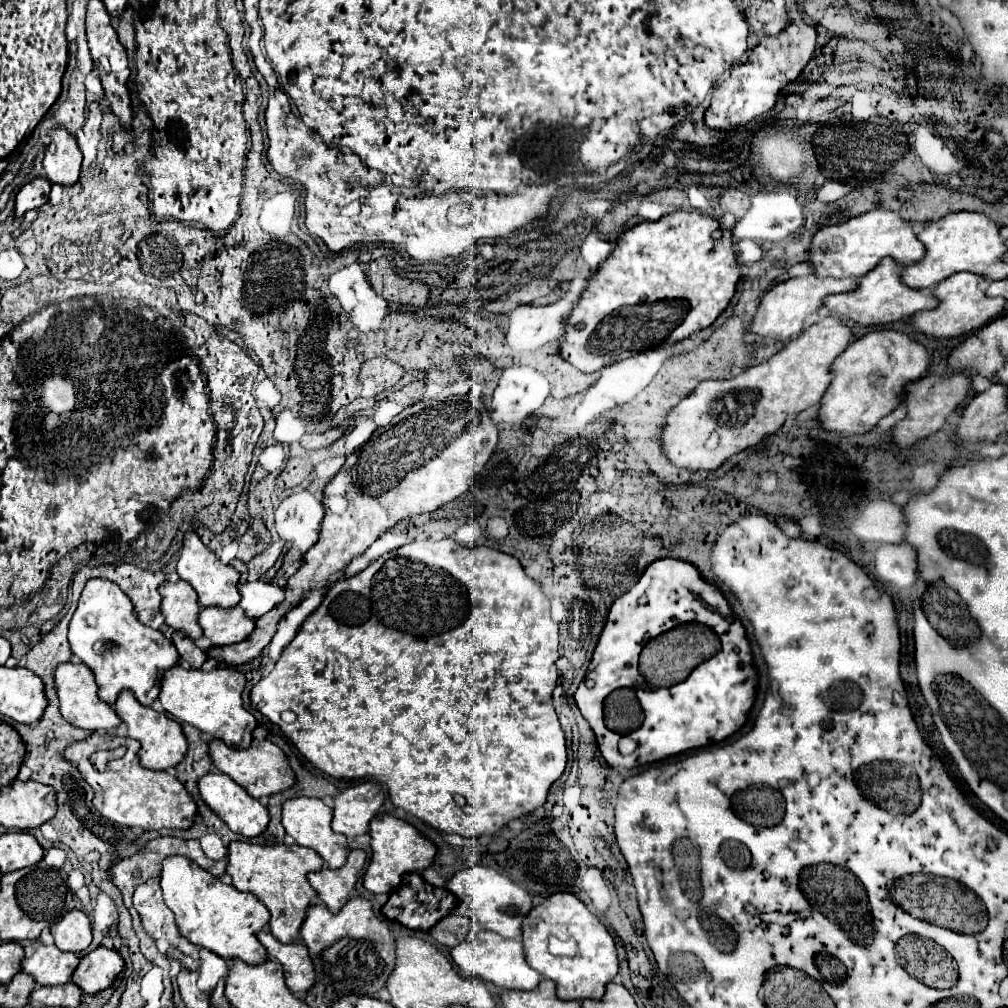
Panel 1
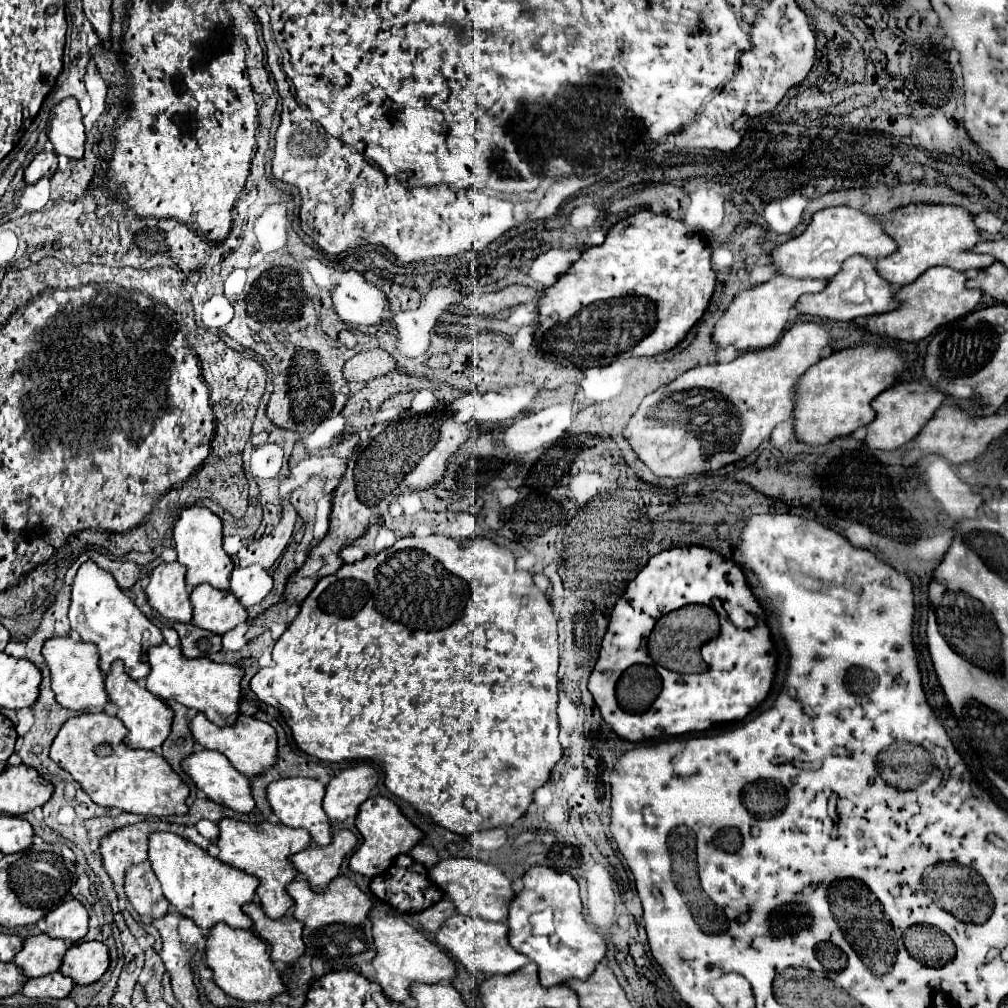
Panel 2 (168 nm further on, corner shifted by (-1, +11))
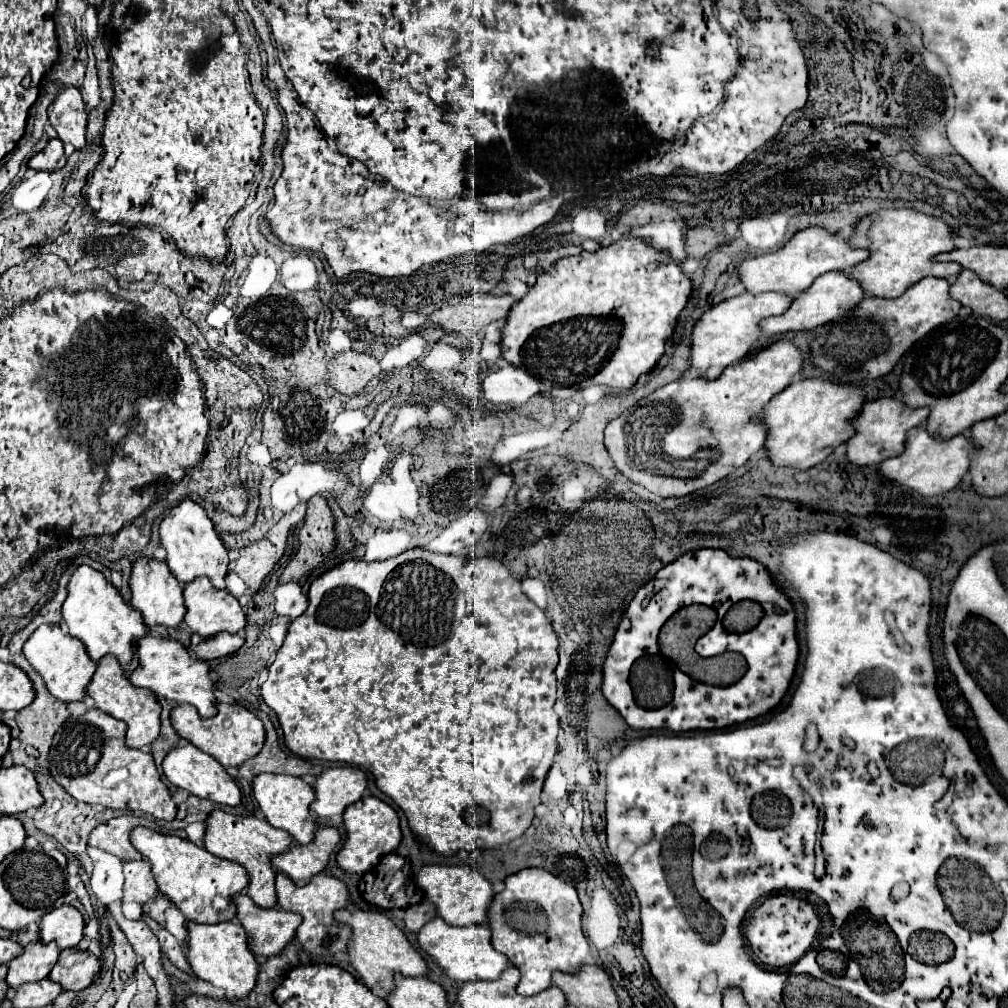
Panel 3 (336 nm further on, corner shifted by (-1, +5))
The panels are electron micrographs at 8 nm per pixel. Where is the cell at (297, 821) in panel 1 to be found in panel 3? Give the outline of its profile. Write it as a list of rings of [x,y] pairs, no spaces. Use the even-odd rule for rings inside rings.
[[[260,773],[252,781],[254,799],[258,801],[260,809],[264,811],[270,825],[278,829],[286,829],[296,843],[308,843],[312,841],[316,819],[310,811],[310,801],[314,797],[314,791],[308,783],[304,783],[300,777],[292,775],[276,775],[276,773]]]

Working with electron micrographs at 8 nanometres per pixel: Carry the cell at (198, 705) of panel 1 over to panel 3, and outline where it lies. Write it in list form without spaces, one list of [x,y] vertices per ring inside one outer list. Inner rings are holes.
[[[154,635],[138,639],[136,651],[138,651],[138,667],[128,677],[132,685],[150,689],[158,699],[168,699],[172,703],[190,703],[198,709],[202,717],[216,713],[214,683],[208,677],[210,667],[206,661],[192,659],[188,649],[180,641],[162,639],[162,637],[158,639]]]

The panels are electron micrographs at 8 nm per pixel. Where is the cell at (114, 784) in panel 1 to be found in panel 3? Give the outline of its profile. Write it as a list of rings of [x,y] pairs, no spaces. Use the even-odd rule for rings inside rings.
[[[88,709],[80,717],[68,717],[52,741],[50,775],[76,801],[122,811],[142,811],[156,819],[172,821],[176,817],[176,803],[168,787],[160,781],[152,755],[128,747],[124,743],[124,729],[124,721],[98,709]]]

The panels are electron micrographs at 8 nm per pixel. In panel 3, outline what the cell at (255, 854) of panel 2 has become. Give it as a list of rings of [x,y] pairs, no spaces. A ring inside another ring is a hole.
[[[214,809],[206,819],[206,833],[204,833],[204,849],[220,859],[230,859],[240,863],[248,873],[248,895],[260,907],[274,907],[276,905],[276,891],[274,891],[274,877],[276,873],[270,867],[272,855],[280,851],[288,851],[292,847],[292,837],[284,829],[272,827],[266,819],[258,819],[254,815],[232,815],[220,809]]]

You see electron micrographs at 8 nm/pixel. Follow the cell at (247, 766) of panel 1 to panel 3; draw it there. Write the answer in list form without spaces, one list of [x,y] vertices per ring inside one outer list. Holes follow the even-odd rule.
[[[182,703],[182,705],[176,705],[170,711],[170,721],[172,721],[172,727],[176,729],[176,733],[180,737],[190,741],[192,745],[202,749],[204,753],[212,755],[218,763],[222,763],[224,767],[238,767],[246,759],[256,755],[256,751],[260,751],[260,747],[264,743],[264,725],[244,705],[216,703],[216,709],[218,709],[218,713],[214,717],[202,719],[198,715],[196,707],[192,707],[188,703]]]

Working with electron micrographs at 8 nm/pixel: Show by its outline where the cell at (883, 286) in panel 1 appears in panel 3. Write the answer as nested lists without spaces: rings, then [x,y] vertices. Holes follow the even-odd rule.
[[[840,271],[824,273],[818,279],[814,279],[814,283],[792,301],[788,311],[784,311],[782,315],[764,319],[760,323],[760,329],[766,335],[778,335],[778,333],[788,333],[788,331],[808,331],[808,329],[814,329],[818,325],[830,323],[842,315],[848,315],[848,311],[854,305],[858,305],[862,301],[862,297],[864,297],[862,287],[854,279],[850,279],[848,275],[844,275]]]

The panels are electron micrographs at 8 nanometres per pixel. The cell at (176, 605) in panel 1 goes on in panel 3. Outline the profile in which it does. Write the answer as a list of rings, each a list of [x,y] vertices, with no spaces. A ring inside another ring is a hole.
[[[136,559],[132,561],[130,573],[130,591],[132,601],[130,605],[142,613],[142,619],[148,627],[164,625],[164,627],[178,627],[184,619],[184,599],[182,599],[182,585],[172,577],[168,565],[156,559]]]

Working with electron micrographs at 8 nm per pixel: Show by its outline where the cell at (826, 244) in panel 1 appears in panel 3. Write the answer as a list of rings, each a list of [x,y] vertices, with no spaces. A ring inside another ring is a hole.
[[[810,227],[810,229],[796,233],[782,249],[778,249],[774,253],[744,259],[742,265],[738,267],[738,275],[740,275],[740,281],[744,283],[746,291],[752,295],[776,291],[776,293],[794,297],[800,291],[808,289],[810,283],[818,275],[828,273],[828,271],[850,271],[856,263],[864,261],[866,257],[868,257],[866,249],[852,249],[852,247],[848,247],[848,241],[836,239],[834,233]]]

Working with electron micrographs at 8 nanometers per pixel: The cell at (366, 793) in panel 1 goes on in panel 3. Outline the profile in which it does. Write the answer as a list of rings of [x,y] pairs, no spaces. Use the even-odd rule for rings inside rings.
[[[332,767],[316,777],[316,783],[314,783],[316,799],[312,801],[310,809],[320,817],[342,815],[348,805],[356,803],[362,797],[364,789],[366,789],[366,775],[362,769],[358,769],[358,767]]]

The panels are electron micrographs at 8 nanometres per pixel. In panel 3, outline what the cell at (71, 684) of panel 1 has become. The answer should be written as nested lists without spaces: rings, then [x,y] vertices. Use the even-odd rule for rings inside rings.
[[[40,625],[24,643],[24,657],[40,673],[48,691],[60,701],[82,701],[96,671],[96,663],[88,657],[86,647],[72,635],[64,633],[60,625]]]

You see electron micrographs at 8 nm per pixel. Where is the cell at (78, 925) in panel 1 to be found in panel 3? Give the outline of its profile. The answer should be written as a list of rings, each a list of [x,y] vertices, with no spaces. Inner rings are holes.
[[[64,905],[44,915],[40,921],[40,941],[50,943],[56,941],[60,949],[72,949],[80,943],[84,931],[84,919],[82,913],[72,907]]]

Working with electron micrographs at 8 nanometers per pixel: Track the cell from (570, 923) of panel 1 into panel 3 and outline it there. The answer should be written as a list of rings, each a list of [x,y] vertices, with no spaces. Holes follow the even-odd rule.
[[[522,869],[514,875],[508,875],[504,879],[506,889],[502,893],[496,893],[490,907],[488,907],[488,927],[492,931],[492,947],[500,953],[504,953],[510,963],[520,969],[520,983],[516,991],[520,995],[536,995],[552,985],[550,975],[552,971],[564,971],[564,973],[576,973],[578,967],[584,963],[584,959],[590,953],[588,941],[582,933],[582,905],[578,901],[576,889],[562,881],[560,877],[544,871],[544,869]],[[528,903],[536,903],[548,919],[548,925],[544,931],[532,931],[530,925],[526,931],[522,931],[522,923],[528,923],[530,919],[514,919],[516,907],[530,909]]]

